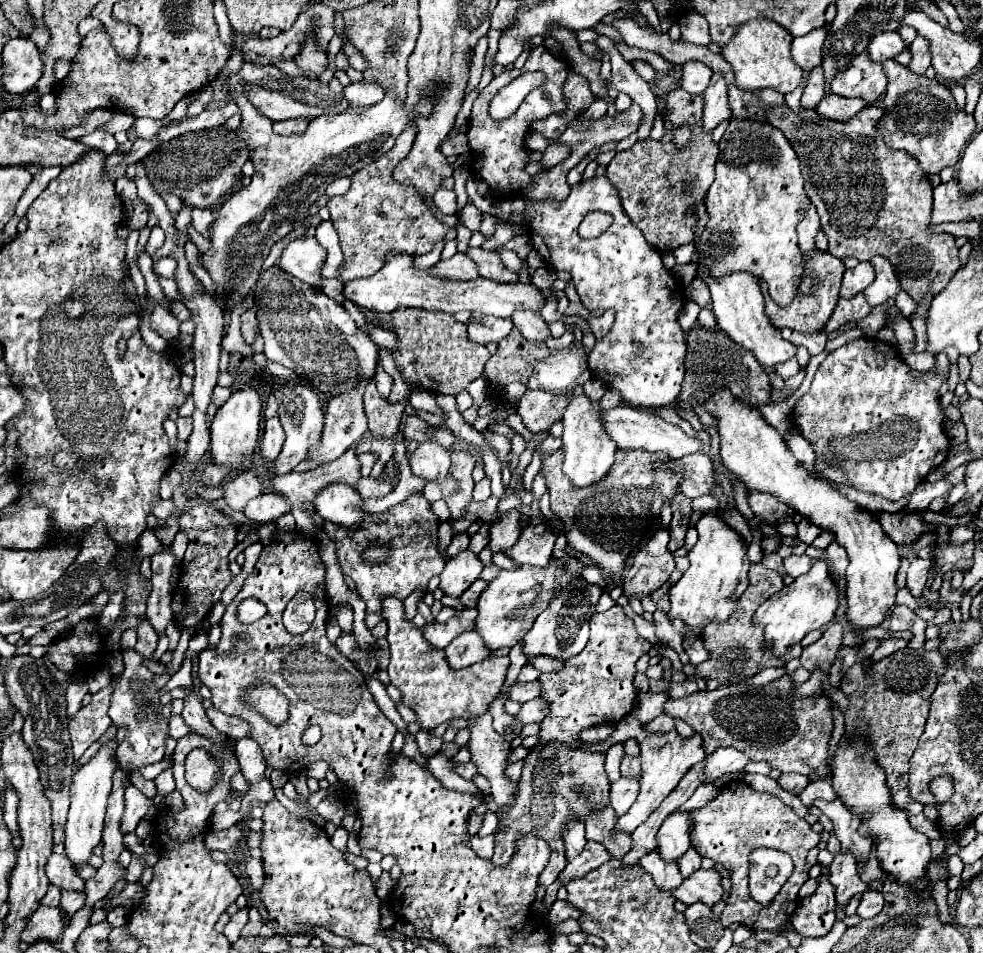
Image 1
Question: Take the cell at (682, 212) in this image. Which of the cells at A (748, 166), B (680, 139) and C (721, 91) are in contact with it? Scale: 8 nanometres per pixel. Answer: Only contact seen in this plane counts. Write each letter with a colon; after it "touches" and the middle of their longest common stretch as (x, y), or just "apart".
A: touches (715, 170)
B: touches (674, 130)
C: touches (701, 117)

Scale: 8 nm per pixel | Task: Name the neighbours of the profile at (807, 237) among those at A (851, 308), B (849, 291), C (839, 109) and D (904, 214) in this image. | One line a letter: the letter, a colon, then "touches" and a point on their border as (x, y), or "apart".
A: apart
B: apart
C: apart
D: touches (816, 212)

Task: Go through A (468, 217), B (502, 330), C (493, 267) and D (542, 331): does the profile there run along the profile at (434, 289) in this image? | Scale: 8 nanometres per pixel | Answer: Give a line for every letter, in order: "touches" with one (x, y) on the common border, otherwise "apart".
A: apart
B: touches (491, 315)
C: touches (497, 280)
D: touches (523, 310)

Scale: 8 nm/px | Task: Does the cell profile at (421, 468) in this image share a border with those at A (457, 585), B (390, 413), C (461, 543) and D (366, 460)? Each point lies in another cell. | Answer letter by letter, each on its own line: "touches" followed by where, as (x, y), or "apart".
A: apart
B: apart
C: apart
D: apart

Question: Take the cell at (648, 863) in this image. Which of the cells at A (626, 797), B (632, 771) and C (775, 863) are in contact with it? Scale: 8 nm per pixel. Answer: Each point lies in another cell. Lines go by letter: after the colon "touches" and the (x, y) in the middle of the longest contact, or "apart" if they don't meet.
A: apart
B: apart
C: apart

